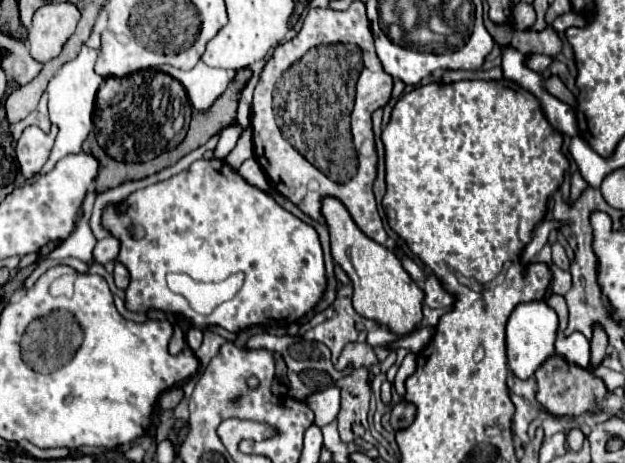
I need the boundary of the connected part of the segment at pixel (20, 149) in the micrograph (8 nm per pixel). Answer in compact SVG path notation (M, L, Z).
M40 127L24 129L16 145L16 157L20 163L20 171L26 179L32 179L42 169L42 165L48 161L52 145L54 137L50 133L44 133Z

